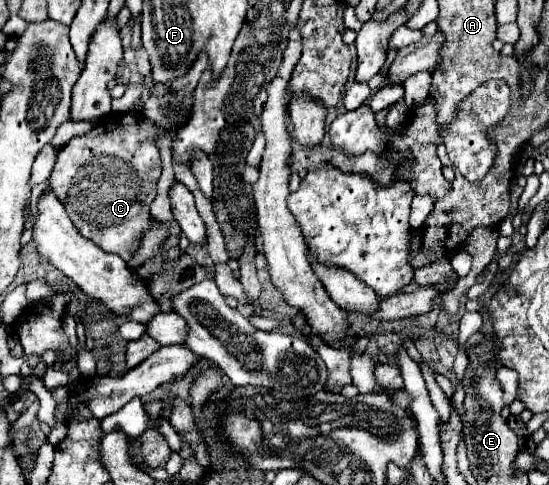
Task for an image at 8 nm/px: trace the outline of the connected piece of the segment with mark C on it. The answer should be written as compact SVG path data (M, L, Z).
M111 114L89 134L71 138L57 156L49 184L65 206L81 236L91 238L101 250L121 256L125 262L141 246L141 234L149 230L151 202L157 196L161 158L153 134L159 128L139 114Z

